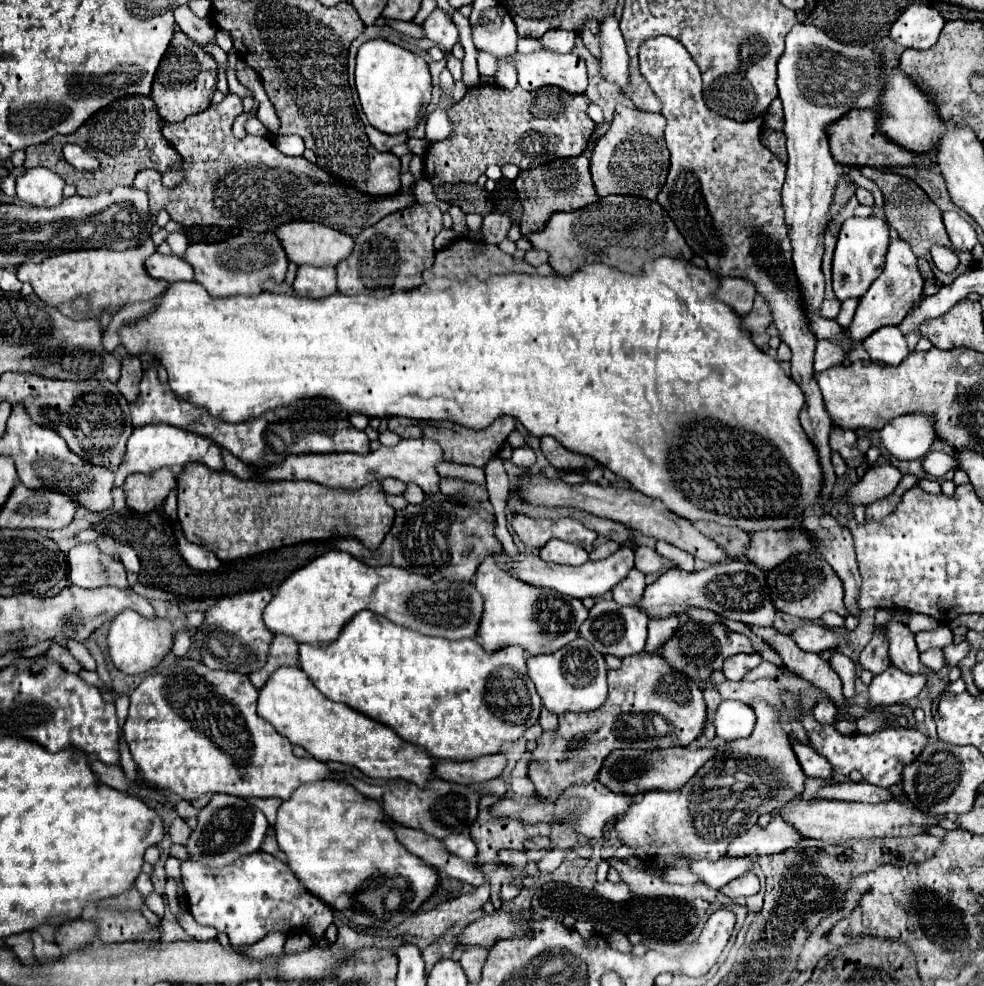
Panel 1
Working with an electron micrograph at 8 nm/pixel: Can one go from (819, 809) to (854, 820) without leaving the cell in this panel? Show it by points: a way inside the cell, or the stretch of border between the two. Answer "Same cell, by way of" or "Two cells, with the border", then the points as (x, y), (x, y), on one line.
Same cell, by way of (837, 811)

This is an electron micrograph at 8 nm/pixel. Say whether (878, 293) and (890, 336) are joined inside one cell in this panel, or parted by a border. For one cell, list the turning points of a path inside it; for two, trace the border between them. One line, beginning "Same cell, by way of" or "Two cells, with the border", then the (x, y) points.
Two cells, with the border (862, 341), (865, 340), (867, 336), (873, 334), (875, 330), (883, 328), (883, 326), (898, 326)

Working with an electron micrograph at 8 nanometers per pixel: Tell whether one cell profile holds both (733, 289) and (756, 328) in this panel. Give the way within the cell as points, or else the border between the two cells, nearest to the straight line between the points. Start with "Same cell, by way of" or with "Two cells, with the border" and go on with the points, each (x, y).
Two cells, with the border (741, 317), (746, 316), (752, 310), (756, 294)

